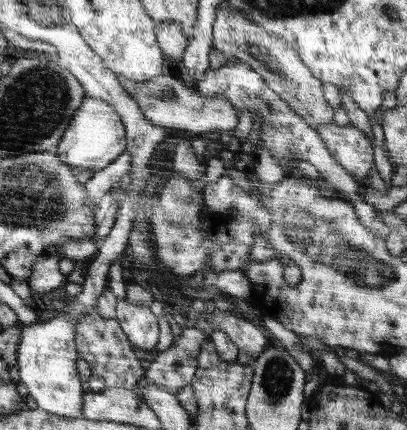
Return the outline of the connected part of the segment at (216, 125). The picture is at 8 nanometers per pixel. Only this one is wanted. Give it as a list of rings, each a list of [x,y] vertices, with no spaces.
[[[173,72],[160,74],[141,82],[135,82],[130,78],[117,74],[118,81],[129,93],[130,97],[135,98],[142,115],[152,124],[170,129],[184,129],[199,136],[217,134],[221,131],[231,131],[236,127],[238,116],[233,105],[225,98],[202,97],[196,90],[182,89],[182,76]]]

